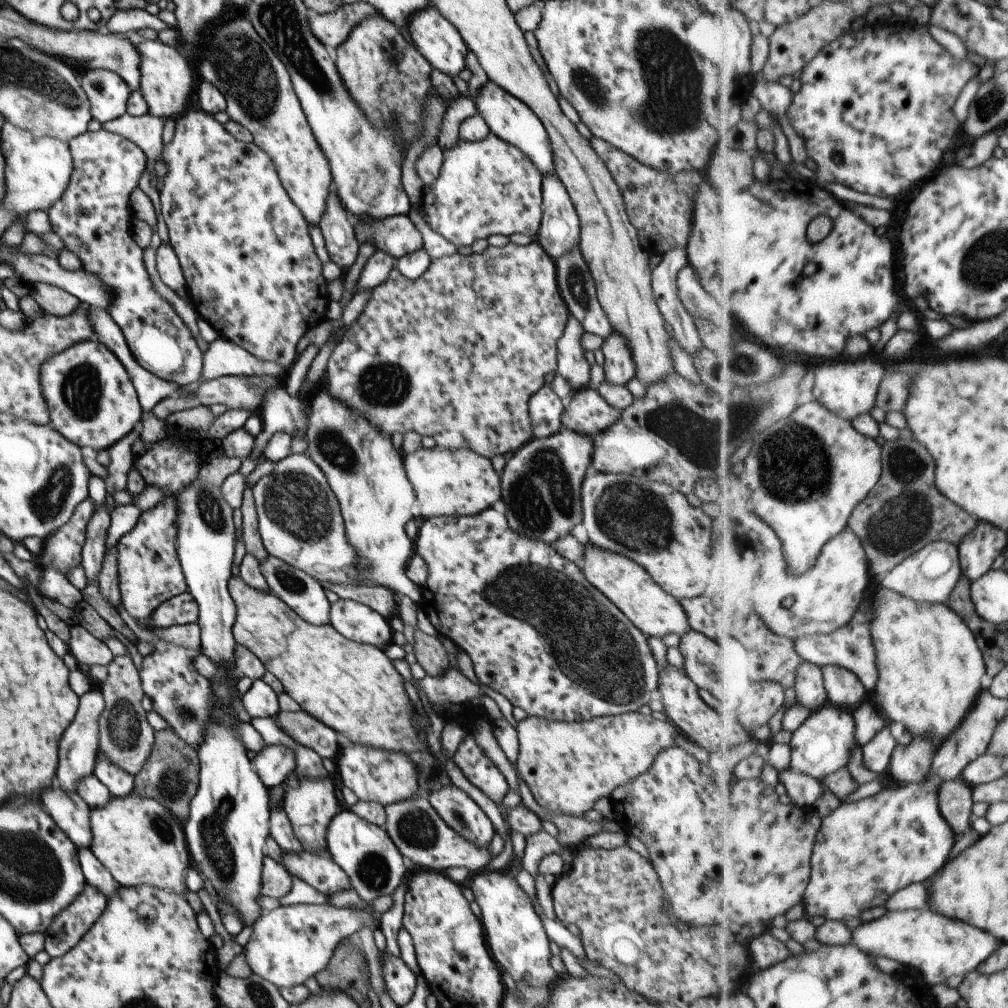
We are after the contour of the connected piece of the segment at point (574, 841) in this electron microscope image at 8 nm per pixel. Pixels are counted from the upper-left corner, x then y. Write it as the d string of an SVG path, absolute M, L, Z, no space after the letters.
M517 774L518 784L520 790L520 797L523 805L530 809L534 814L538 815L541 821L550 820L553 822L558 830L559 836L556 839L562 846L568 846L573 849L582 845L582 842L593 834L602 831L602 826L594 821L584 820L582 817L573 817L560 813L551 813L546 809L540 807L536 802L532 792L529 791L527 784Z

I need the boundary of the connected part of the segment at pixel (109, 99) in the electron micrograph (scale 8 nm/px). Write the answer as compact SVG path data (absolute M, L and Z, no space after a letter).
M87 69L80 71L80 77L96 120L105 123L127 113L131 90L119 74L106 69Z

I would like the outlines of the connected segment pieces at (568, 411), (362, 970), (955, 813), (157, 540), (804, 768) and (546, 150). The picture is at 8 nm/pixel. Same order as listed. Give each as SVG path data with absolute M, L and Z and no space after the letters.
M582 387L572 392L570 404L563 410L561 424L591 436L606 430L620 415L621 411L612 408L597 390Z
M341 940L334 949L333 958L315 977L322 989L332 987L351 996L364 1005L368 996L368 963L360 942Z
M964 778L941 784L940 802L944 816L951 822L958 836L971 827L975 811L975 789Z
M167 494L156 508L141 513L136 526L116 544L121 603L132 618L148 629L154 628L147 624L147 618L160 603L188 590L176 552L176 517L175 497Z
M826 704L794 733L791 742L793 748L793 764L796 770L812 775L822 781L841 768L849 766L850 754L854 746L860 746L856 738L857 722L853 712L834 704Z
M490 80L479 88L473 101L477 106L478 114L488 123L492 133L520 148L537 166L542 176L555 173L552 147L546 129L536 113L532 112L532 109L525 102Z

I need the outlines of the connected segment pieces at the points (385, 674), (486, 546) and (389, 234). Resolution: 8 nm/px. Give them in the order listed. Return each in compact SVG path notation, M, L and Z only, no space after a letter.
M231 575L228 590L235 602L235 623L233 637L238 645L255 654L265 669L283 684L286 691L298 704L316 720L327 727L344 734L351 743L406 753L419 768L419 778L435 775L435 756L428 750L426 736L413 724L414 708L404 689L404 679L394 668L392 660L377 646L348 640L330 623L313 625L300 618L283 600L272 592L248 586L240 575Z
M492 507L470 516L440 516L426 519L415 540L416 554L420 555L427 564L429 575L426 584L421 588L422 610L428 616L432 626L436 628L439 636L450 639L456 646L463 649L473 662L474 672L479 684L484 684L502 696L506 696L514 707L520 707L528 716L537 716L557 721L591 721L600 717L621 715L637 711L641 706L647 705L652 692L659 688L659 666L653 657L648 641L641 630L628 620L628 617L615 604L612 604L602 592L594 588L584 578L578 564L566 560L555 548L532 537L524 536L509 527L504 513Z
M364 215L354 220L356 238L360 243L372 242L376 249L399 259L423 248L423 238L408 215L372 219Z

